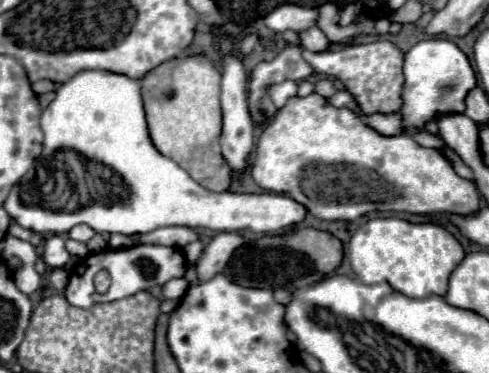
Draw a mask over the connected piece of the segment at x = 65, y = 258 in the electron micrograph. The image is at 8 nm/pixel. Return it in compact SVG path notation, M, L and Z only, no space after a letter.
M52 235L44 241L44 259L46 259L46 265L52 267L52 269L64 269L64 271L70 271L74 267L74 261L70 257L70 253L66 251L64 247L64 239L58 237L58 235Z

